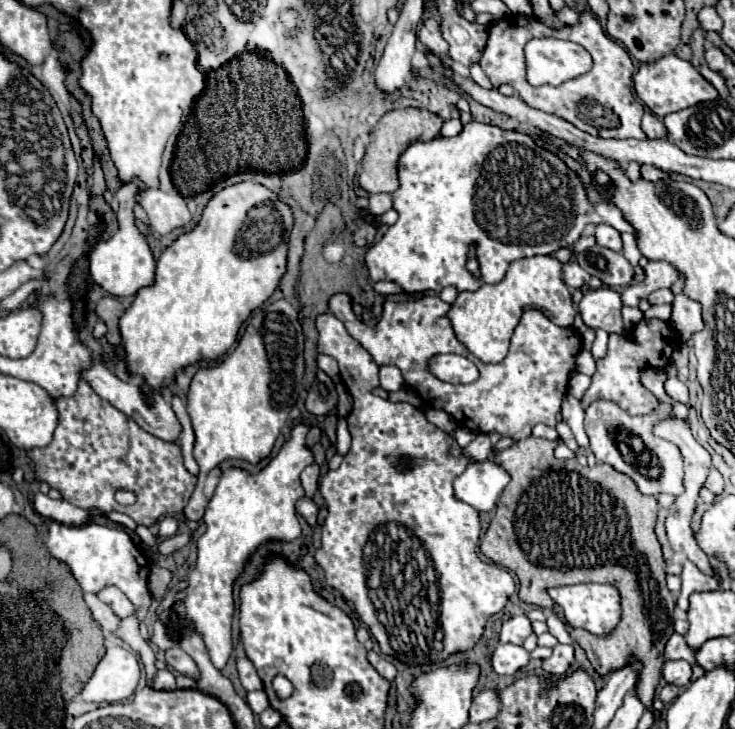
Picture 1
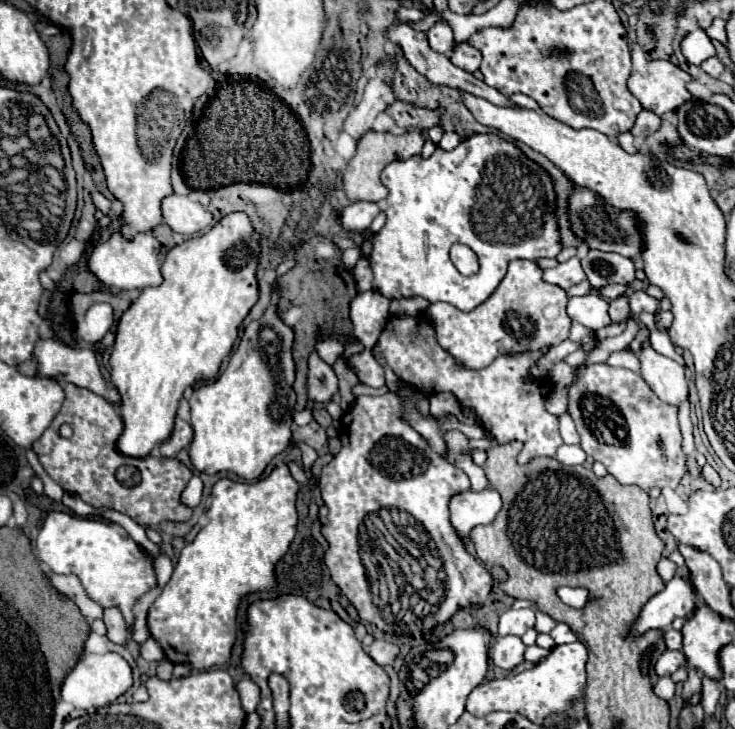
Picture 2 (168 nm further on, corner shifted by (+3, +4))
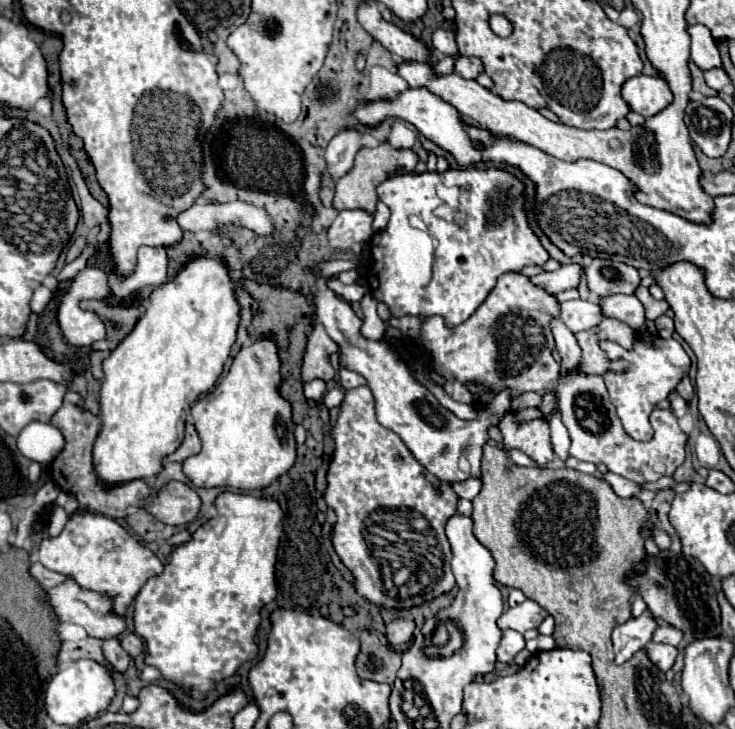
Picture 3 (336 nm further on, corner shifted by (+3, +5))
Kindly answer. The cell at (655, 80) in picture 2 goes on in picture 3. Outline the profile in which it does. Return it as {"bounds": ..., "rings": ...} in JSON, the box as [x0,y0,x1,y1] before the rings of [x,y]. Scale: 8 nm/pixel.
{"bounds":[621,75,673,117],"rings":[[[659,75],[631,77],[623,85],[621,95],[627,101],[627,105],[631,107],[631,111],[635,111],[643,117],[653,117],[655,113],[665,109],[665,105],[669,105],[669,101],[673,101],[669,85],[665,85],[665,79]]]}

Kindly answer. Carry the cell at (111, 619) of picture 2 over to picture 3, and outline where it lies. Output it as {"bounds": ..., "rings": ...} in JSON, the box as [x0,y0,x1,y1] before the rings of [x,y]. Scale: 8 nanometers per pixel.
{"bounds":[103,639,129,675],"rings":[[[105,639],[105,641],[103,641],[103,655],[105,655],[107,663],[109,663],[115,671],[119,671],[119,673],[125,675],[125,671],[127,671],[127,667],[129,667],[129,655],[123,651],[119,639]]]}

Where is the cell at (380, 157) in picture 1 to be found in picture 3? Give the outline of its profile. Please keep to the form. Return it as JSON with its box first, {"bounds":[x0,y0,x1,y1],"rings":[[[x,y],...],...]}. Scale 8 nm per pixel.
{"bounds":[333,143,417,213],"rings":[[[381,143],[375,149],[361,149],[355,157],[353,169],[341,177],[341,181],[335,183],[335,197],[333,197],[333,207],[335,209],[363,209],[367,213],[375,213],[377,205],[377,193],[375,187],[383,183],[385,179],[401,173],[411,173],[417,165],[417,155],[411,149],[393,149],[389,143]]]}

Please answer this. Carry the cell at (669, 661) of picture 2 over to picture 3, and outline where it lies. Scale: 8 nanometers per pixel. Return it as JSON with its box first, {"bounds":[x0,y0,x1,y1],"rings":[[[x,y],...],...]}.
{"bounds":[645,641,677,671],"rings":[[[649,641],[645,645],[645,651],[649,655],[649,659],[661,669],[661,671],[669,671],[675,663],[675,657],[677,657],[677,647],[671,647],[671,645],[663,645],[663,643],[653,643]]]}

